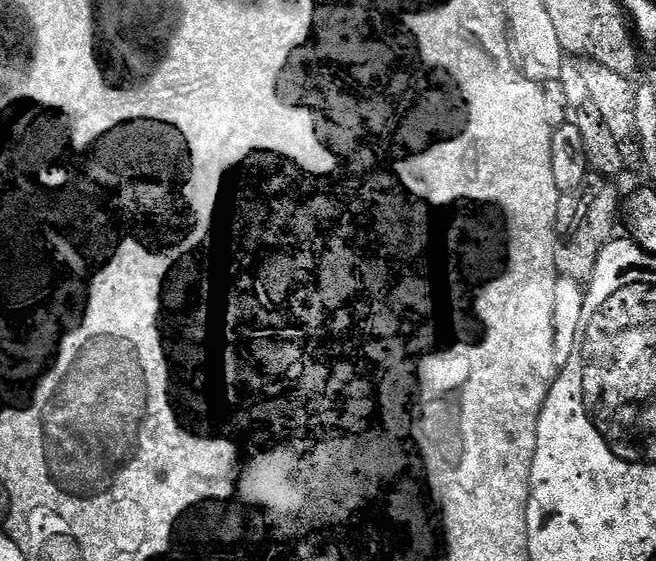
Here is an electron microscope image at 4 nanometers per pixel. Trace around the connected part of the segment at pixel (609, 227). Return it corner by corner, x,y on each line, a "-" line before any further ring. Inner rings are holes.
590,172
574,191
563,193
558,202
556,233
559,236
555,250
556,271
561,277
586,284
592,279
597,256
615,235
616,218
622,206
617,183

